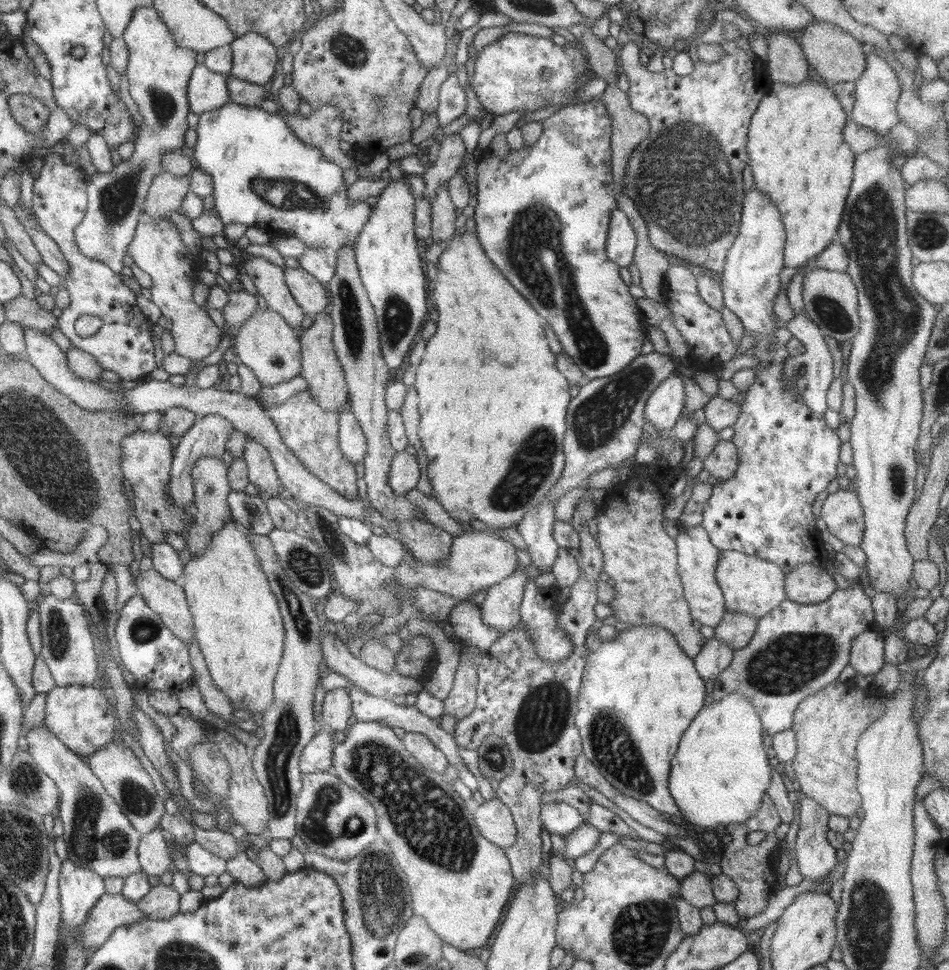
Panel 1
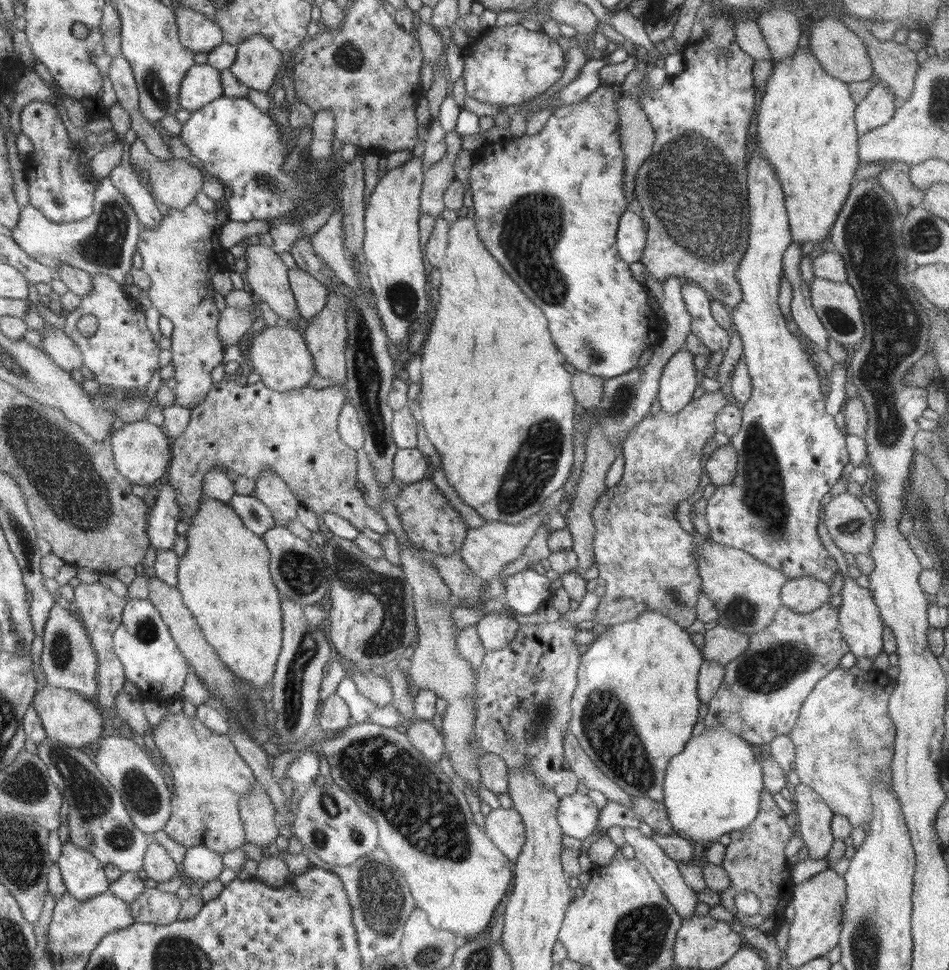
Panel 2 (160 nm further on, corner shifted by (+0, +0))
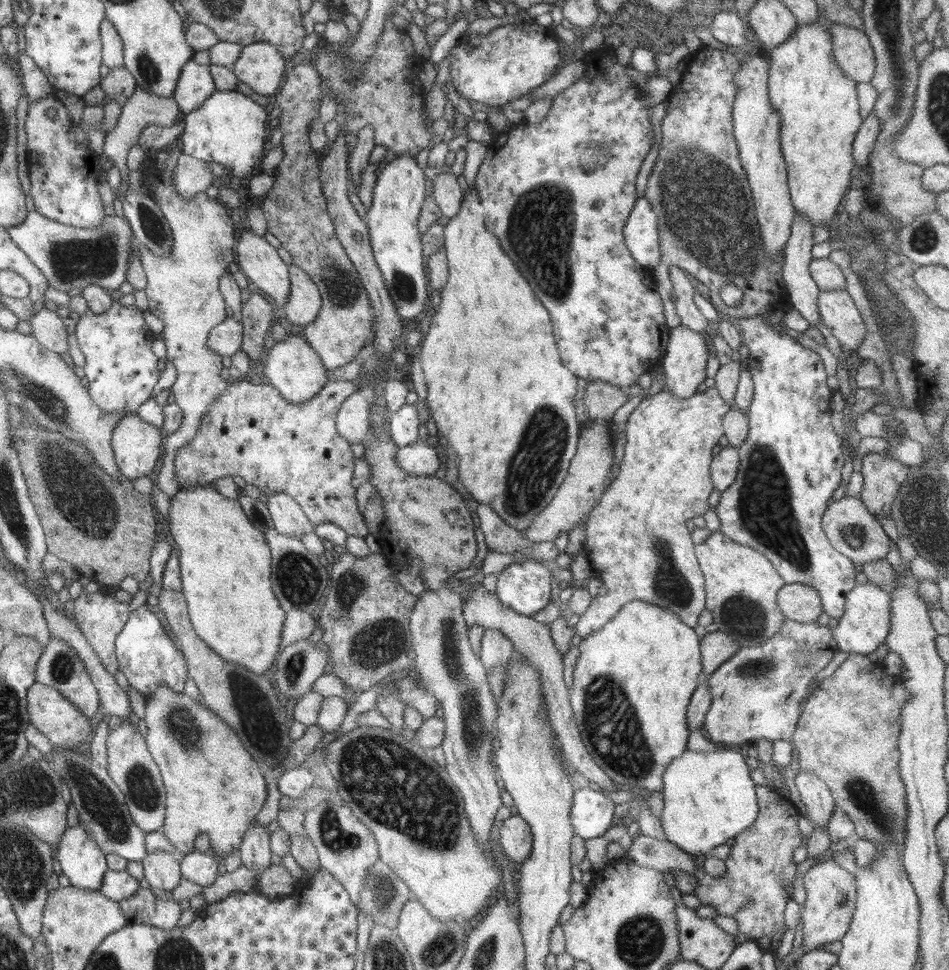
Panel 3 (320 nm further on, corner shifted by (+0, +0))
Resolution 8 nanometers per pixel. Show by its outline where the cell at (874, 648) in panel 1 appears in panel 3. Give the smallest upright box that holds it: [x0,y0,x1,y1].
[833,583,891,655]

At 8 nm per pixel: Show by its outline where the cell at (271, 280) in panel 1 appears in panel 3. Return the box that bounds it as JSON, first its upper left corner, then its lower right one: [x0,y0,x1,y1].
[234,231,291,308]

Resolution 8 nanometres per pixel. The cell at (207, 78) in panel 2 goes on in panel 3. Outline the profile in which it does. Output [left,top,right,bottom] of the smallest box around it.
[172,58,215,115]

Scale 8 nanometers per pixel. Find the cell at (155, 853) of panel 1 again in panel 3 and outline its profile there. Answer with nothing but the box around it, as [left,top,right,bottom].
[143,850,181,890]

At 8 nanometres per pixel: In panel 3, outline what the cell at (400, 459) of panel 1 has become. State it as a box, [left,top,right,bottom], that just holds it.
[397,441,441,477]

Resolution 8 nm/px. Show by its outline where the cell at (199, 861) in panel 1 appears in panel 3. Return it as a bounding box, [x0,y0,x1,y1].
[181,850,220,886]

